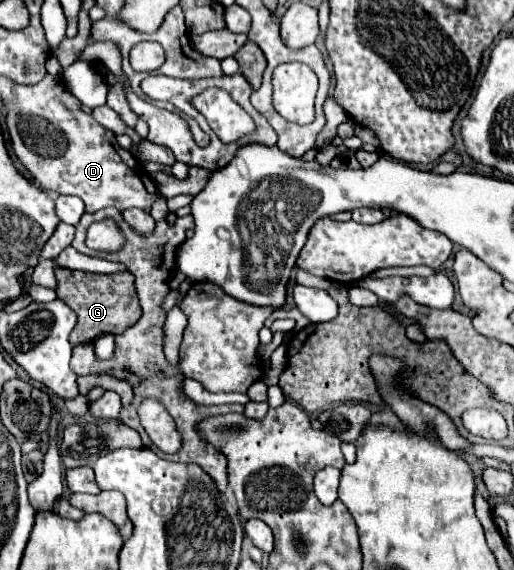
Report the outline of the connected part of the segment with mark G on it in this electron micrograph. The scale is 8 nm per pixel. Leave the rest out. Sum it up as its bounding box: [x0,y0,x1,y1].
[56,268,141,346]

